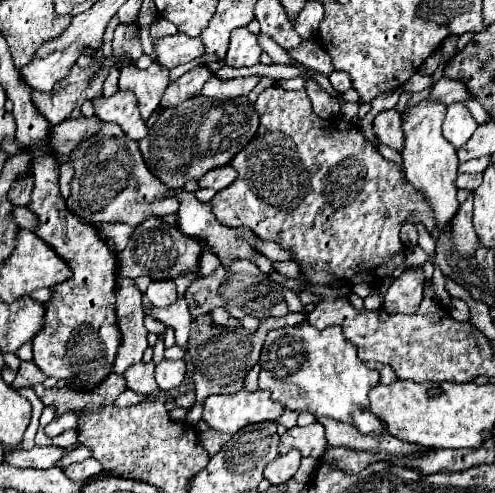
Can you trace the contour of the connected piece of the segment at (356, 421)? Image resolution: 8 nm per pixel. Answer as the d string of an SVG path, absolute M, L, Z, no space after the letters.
M303 322L267 334L261 354L259 390L269 390L271 400L289 410L311 412L317 420L333 418L355 426L361 434L383 434L387 432L383 424L369 410L363 410L369 404L367 392L377 384L379 374L357 358L357 348L345 340L339 326L317 330Z

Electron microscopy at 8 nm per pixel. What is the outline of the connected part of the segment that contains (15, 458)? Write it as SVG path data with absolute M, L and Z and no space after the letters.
M35 446L33 450L15 450L5 454L5 462L17 468L53 468L67 454L59 446Z

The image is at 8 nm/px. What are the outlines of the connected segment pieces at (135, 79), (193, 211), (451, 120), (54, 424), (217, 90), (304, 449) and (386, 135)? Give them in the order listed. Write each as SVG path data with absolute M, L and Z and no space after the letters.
M153 62L149 68L139 70L137 66L121 68L119 76L119 90L135 92L139 100L141 116L147 120L159 106L161 94L169 84L169 70Z
M171 190L171 196L179 200L179 228L191 238L205 238L207 246L221 258L223 266L233 260L249 258L251 246L235 236L235 228L227 228L217 222L209 204L201 204L193 192Z
M463 104L447 106L447 116L445 116L445 122L443 122L443 136L455 148L461 148L463 144L467 144L467 140L475 132L475 128L477 128L477 122Z
M69 410L69 412L61 414L61 416L55 416L55 418L45 426L45 434L47 434L47 436L57 436L57 434L61 434L61 432L65 432L65 430L77 428L77 422L79 422L79 418L81 418L83 414L87 414L87 410L81 410L81 412Z
M215 76L209 78L209 82L203 86L203 92L205 96L215 96L215 98L221 98L221 100L227 100L227 98L235 98L235 96L247 96L255 84L259 82L261 78L259 76L249 76L249 78L233 78L233 80L219 80Z
M313 422L311 426L305 428L291 428L281 436L281 454L287 454L289 450L297 448L301 452L301 456L311 456L311 458L319 458L323 454L323 448L327 448L327 440L325 440L325 432L323 432L323 424Z
M385 110L379 112L373 120L373 130L377 134L377 138L381 140L381 144L401 152L403 150L403 122L401 122L401 114L395 110Z

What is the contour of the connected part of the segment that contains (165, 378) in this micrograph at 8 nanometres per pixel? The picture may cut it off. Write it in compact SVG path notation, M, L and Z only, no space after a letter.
M163 360L155 366L155 380L161 390L177 388L185 378L185 362L183 360Z

